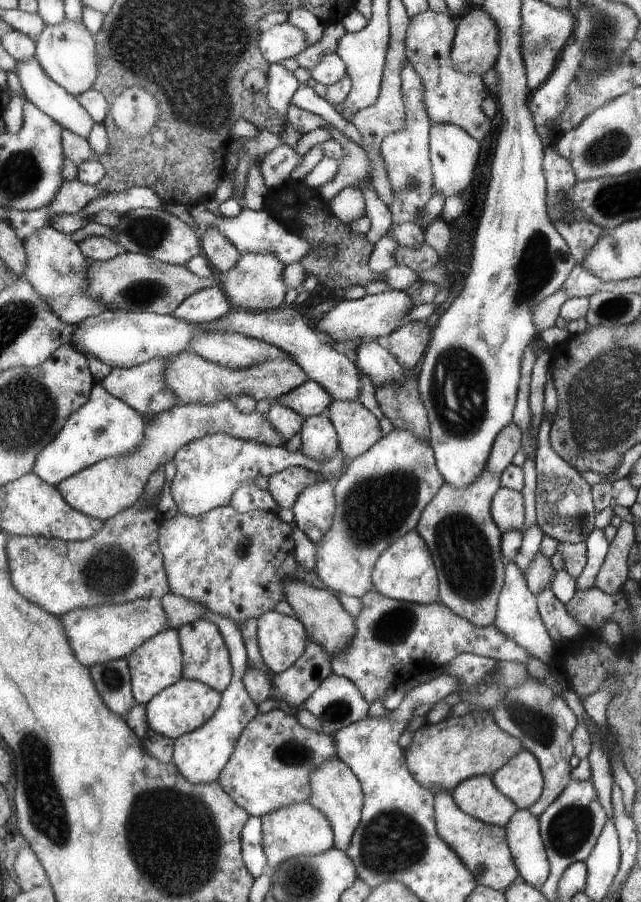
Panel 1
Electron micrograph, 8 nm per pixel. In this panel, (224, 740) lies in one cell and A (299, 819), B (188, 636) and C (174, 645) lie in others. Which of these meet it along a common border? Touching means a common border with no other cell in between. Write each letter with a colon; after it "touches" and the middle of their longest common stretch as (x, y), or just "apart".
A: apart
B: touches (226, 647)
C: apart

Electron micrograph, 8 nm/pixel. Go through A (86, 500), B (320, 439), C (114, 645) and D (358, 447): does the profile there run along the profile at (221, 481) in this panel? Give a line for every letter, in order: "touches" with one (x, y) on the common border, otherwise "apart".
A: touches (228, 435)
B: touches (313, 458)
C: apart
D: touches (341, 454)

